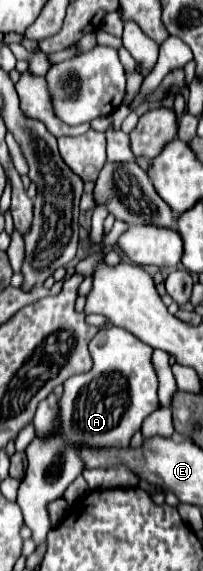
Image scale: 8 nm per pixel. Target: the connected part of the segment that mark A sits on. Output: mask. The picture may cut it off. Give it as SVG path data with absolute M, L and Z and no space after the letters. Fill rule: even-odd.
M111 326L103 328L89 342L93 366L89 372L71 376L63 386L61 432L55 438L33 440L27 446L29 466L17 490L17 504L23 512L25 524L31 528L35 548L39 548L47 532L53 528L47 504L61 498L65 488L81 474L83 462L77 456L79 446L119 446L125 448L131 436L141 428L143 420L159 408L157 374L151 364L153 348L137 340L131 332Z

